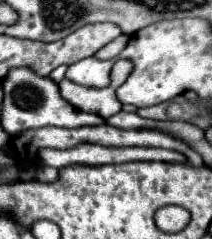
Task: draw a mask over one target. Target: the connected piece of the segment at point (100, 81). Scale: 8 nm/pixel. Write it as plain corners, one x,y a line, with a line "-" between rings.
86,57
76,63
72,63
66,71
66,79
86,85
86,87
108,87
110,85
110,69
116,63
116,59
96,59
96,57

